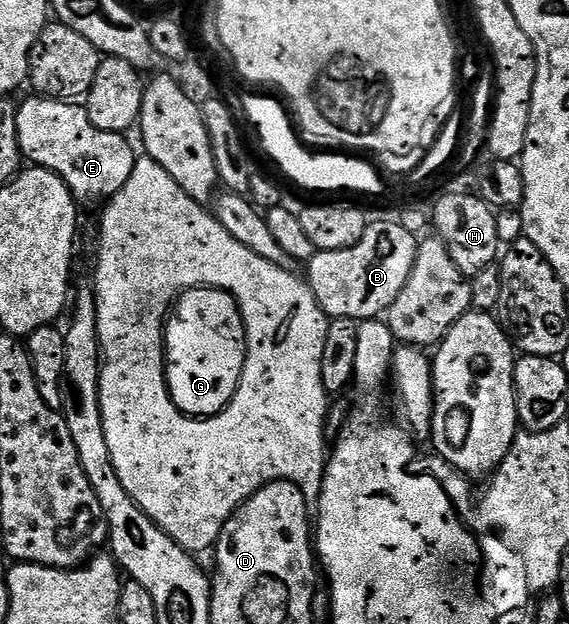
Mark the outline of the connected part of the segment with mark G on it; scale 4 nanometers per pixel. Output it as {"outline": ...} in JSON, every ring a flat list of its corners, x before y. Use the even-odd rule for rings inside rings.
{"outline":[[195,287,180,294,173,304,173,314,165,323,165,366,171,402,182,414,188,417,220,415,235,395,246,356,245,325,239,306,230,293,218,291,216,287]]}

